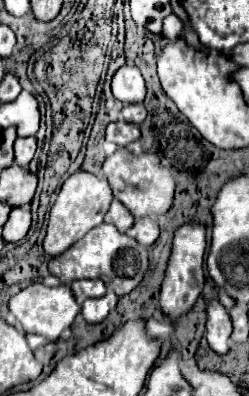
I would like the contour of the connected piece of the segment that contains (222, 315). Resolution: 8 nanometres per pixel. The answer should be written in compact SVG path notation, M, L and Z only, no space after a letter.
M212 300L208 304L208 322L206 322L206 338L210 348L218 354L228 354L230 334L232 334L230 314L218 300Z

